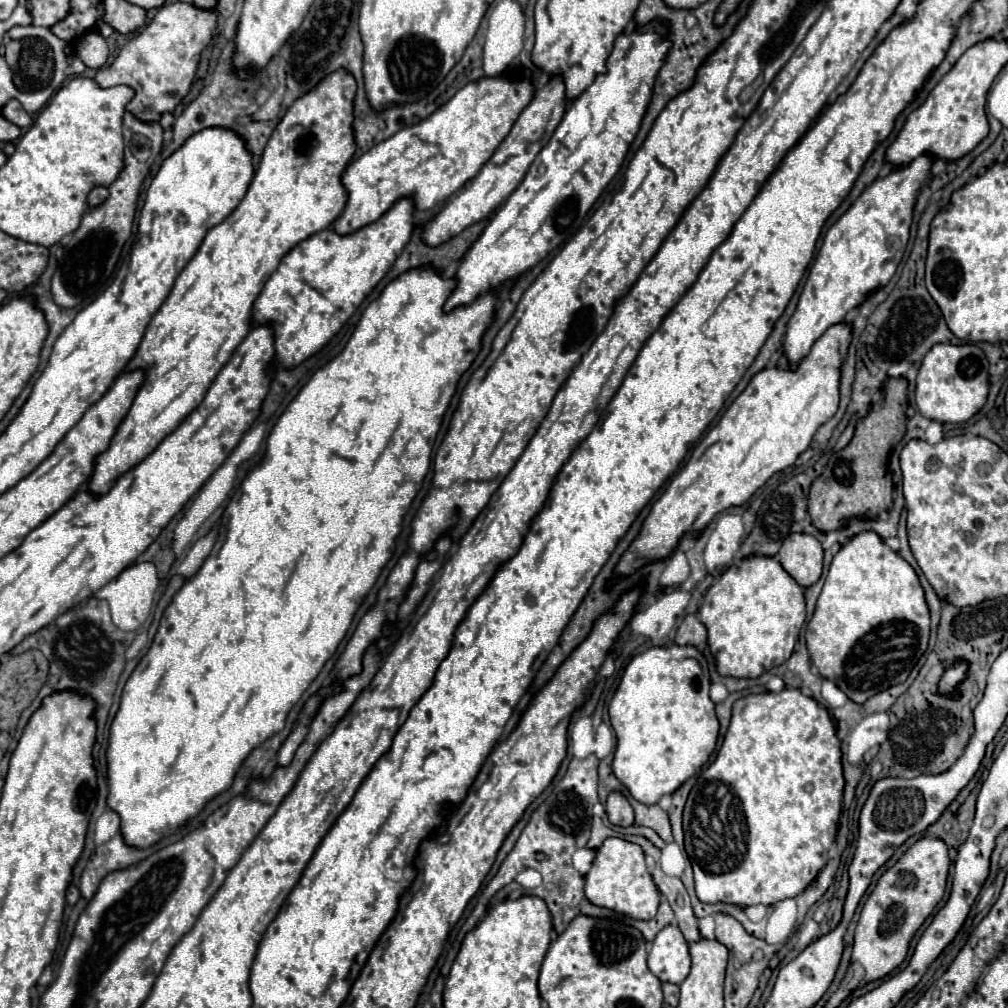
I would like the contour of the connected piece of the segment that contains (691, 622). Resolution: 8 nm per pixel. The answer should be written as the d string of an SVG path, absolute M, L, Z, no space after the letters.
M687 615L675 635L675 643L677 645L691 645L697 647L701 643L707 641L707 629L703 627L703 623L699 621L697 615Z

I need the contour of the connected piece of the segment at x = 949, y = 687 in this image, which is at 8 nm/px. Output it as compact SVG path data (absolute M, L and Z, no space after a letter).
M955 663L945 669L941 681L939 681L939 691L943 693L955 693L957 683L963 681L963 675L967 673L967 663Z

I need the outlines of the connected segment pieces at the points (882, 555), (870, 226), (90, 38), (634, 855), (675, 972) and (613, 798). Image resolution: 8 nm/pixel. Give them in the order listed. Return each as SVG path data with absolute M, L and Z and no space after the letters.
M865 531L855 535L833 557L815 613L805 629L805 643L819 675L833 681L851 701L865 703L887 687L903 683L925 653L927 641L929 609L913 567L899 553L891 551L877 533Z
M917 157L911 165L893 169L887 177L877 179L859 199L829 227L817 251L815 263L805 281L797 309L787 323L781 351L791 369L797 369L801 359L811 351L813 343L837 323L843 323L847 311L861 305L865 297L885 287L897 271L909 241L909 227L917 191L929 177L933 159Z
M91 31L91 33L87 33L87 35L75 45L75 53L79 55L79 59L81 59L87 67L99 69L99 67L105 65L105 61L107 61L109 49L107 49L105 39L103 39L97 31Z
M615 837L605 839L605 843L597 849L591 871L585 875L585 897L597 907L607 907L631 919L653 919L659 905L659 891L645 867L641 847Z
M667 925L653 939L647 965L659 981L681 983L689 975L691 957L683 933L675 925Z
M615 791L609 795L609 799L605 803L605 811L607 811L607 817L613 825L619 825L619 827L633 825L633 809L621 793Z

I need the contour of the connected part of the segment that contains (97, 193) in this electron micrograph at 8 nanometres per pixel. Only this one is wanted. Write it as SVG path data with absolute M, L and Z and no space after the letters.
M95 187L95 189L89 193L89 207L93 209L93 207L101 205L101 203L107 199L107 195L109 195L109 191L107 191L105 187Z

